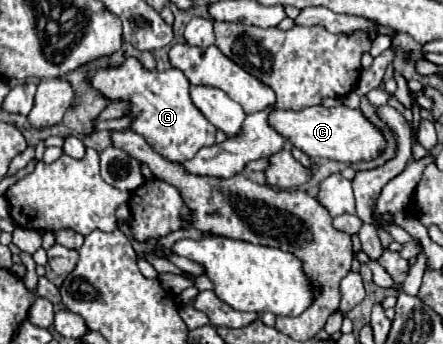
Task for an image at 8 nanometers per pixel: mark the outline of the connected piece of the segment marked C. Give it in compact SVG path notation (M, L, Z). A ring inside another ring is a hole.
M322 105L308 107L304 111L282 111L274 109L270 113L272 127L290 139L292 145L302 149L312 159L332 159L340 163L358 163L358 161L372 161L380 153L386 151L386 135L380 127L376 127L360 109L350 109L346 105L338 105L326 109Z

